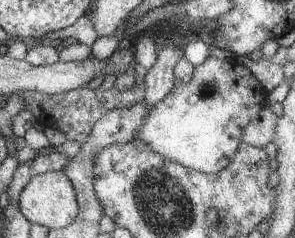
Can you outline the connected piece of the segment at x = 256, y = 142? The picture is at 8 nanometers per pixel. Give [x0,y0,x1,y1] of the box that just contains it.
[242,106,278,148]

